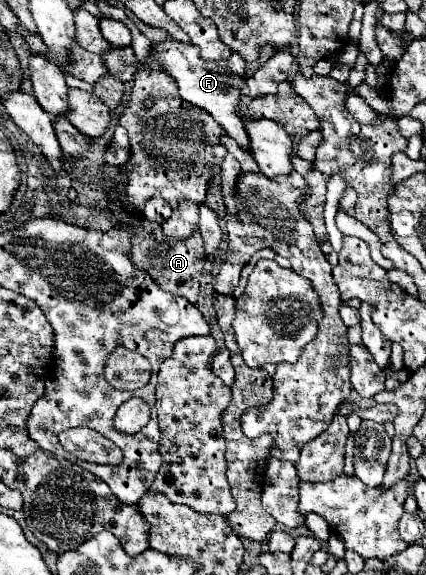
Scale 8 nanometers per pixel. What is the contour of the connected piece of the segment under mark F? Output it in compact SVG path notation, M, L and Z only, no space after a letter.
M164 39L156 45L152 45L152 57L162 65L162 69L176 81L180 97L196 107L202 107L208 111L216 123L230 135L244 151L248 151L248 133L244 131L244 119L238 117L236 107L242 99L242 87L244 87L244 71L246 63L240 55L232 53L226 61L202 61L200 51L194 45L180 43L176 39Z

